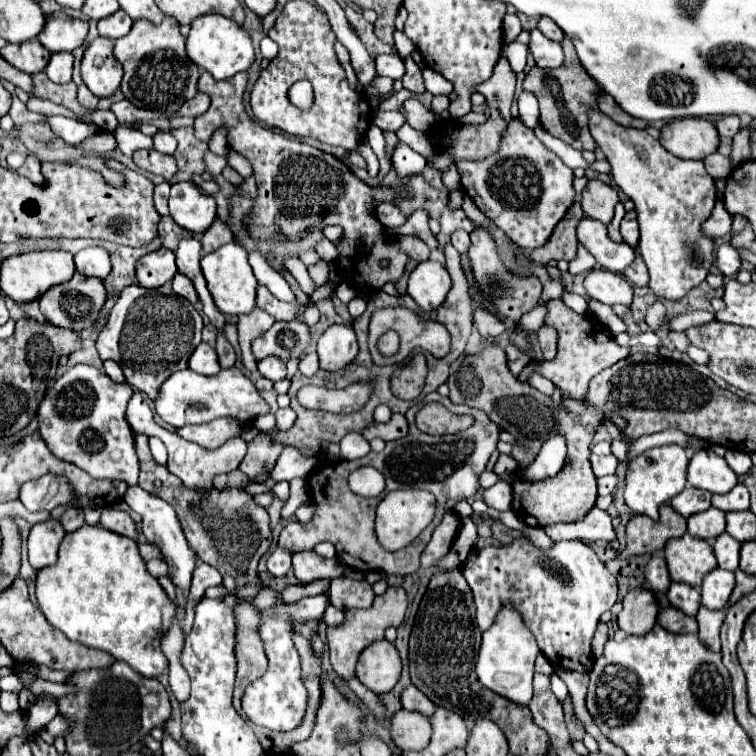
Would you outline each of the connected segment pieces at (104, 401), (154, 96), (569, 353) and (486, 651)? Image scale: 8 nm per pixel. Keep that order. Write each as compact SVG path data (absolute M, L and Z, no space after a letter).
M77 364L45 392L37 408L39 434L57 458L79 466L89 476L123 480L129 486L137 486L139 460L133 432L125 420L125 408L131 394L133 388L127 382L117 384L97 368Z
M165 16L161 26L153 26L147 20L135 20L131 32L115 40L115 58L125 70L121 92L137 108L173 114L183 102L195 96L201 72L187 58L179 24L171 16Z
M549 300L547 302L547 316L545 322L555 326L559 332L559 344L557 344L557 356L551 362L537 364L537 374L549 378L557 388L565 390L571 398L585 398L587 396L587 384L589 380L599 374L601 370L613 366L615 362L629 356L629 348L621 348L613 342L613 336L591 316L579 316L571 308L565 306L563 300Z
M509 606L501 608L495 624L482 633L481 650L477 658L477 676L479 682L493 690L495 694L519 704L527 706L533 698L533 662L541 654L535 636L523 626L523 620Z

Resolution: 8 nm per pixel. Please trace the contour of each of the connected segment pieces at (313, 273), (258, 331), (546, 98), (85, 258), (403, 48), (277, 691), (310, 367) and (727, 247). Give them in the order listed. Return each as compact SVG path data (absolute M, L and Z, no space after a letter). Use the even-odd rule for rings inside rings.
M319 262L315 266L309 266L307 270L309 270L309 276L311 276L315 286L321 286L325 282L325 278L327 278L327 262Z
M257 306L249 314L239 316L239 322L237 322L237 326L239 326L239 346L243 350L245 368L249 368L249 370L257 368L257 360L255 360L255 356L251 352L251 342L255 338L259 338L273 322L275 320L265 310L261 310Z
M567 36L561 40L561 46L565 52L563 66L559 66L555 70L543 70L537 66L531 68L529 74L525 76L523 88L537 96L539 108L541 108L541 126L551 136L561 138L563 142L567 142L575 150L595 150L595 142L593 142L589 128L587 128L587 110L597 106L595 104L597 84L591 80L591 76L581 66L581 62L575 54L575 48ZM589 90L591 90L591 96L589 96Z
M91 246L75 254L75 266L77 272L85 276L97 276L97 278L107 278L111 272L111 262L109 262L109 252L101 246Z
M395 30L395 34L393 34L393 38L395 38L395 48L397 48L397 52L399 52L399 56L401 58L407 58L407 56L411 56L411 52L413 52L413 42L405 36L405 32L401 32L401 30Z
M317 594L313 598L303 598L295 604L279 604L269 610L263 610L263 622L259 626L259 632L261 632L265 652L269 658L269 674L265 672L263 678L249 684L243 696L243 712L257 726L287 732L287 730L293 730L301 722L305 714L305 706L307 706L307 690L301 682L299 656L291 640L291 626L295 626L297 622L319 620L327 606L329 606L329 596ZM279 680L281 680L281 686L279 686Z
M309 352L301 358L299 362L299 370L305 374L305 376L313 376L317 370L319 370L319 358L317 358L317 352Z
M725 242L725 244L721 244L717 248L715 264L717 264L717 268L719 268L719 272L723 276L735 276L739 272L739 268L741 268L741 258L739 258L737 250L729 242Z

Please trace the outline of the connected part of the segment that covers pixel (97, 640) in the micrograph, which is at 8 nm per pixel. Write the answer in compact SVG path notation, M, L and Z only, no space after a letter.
M99 524L81 526L75 532L65 534L59 546L59 558L55 564L37 572L37 604L53 628L59 628L69 640L85 644L89 648L103 650L115 660L127 662L133 670L147 678L157 678L167 670L167 658L159 648L161 634L169 628L175 616L175 606L167 598L159 582L145 570L137 542L119 536Z

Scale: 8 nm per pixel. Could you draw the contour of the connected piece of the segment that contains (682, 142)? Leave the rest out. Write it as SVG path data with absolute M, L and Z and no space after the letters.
M681 118L661 128L659 142L679 158L703 160L717 150L719 134L715 124L705 118Z

